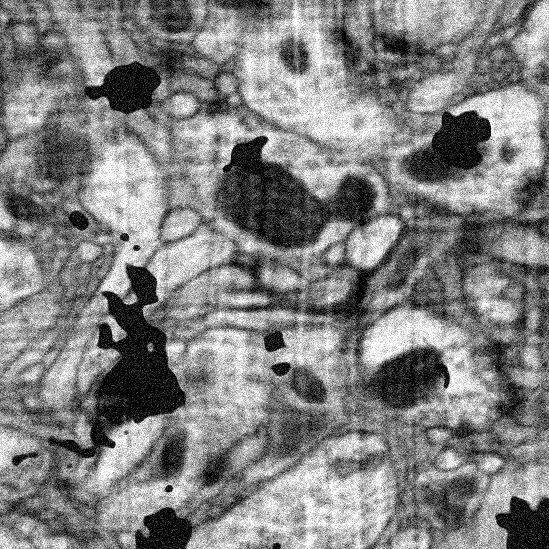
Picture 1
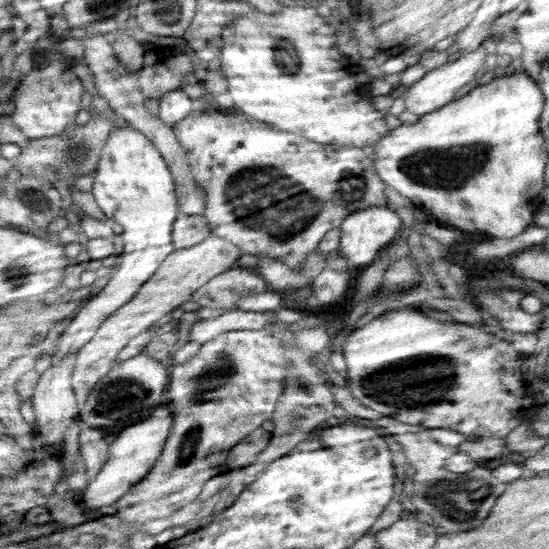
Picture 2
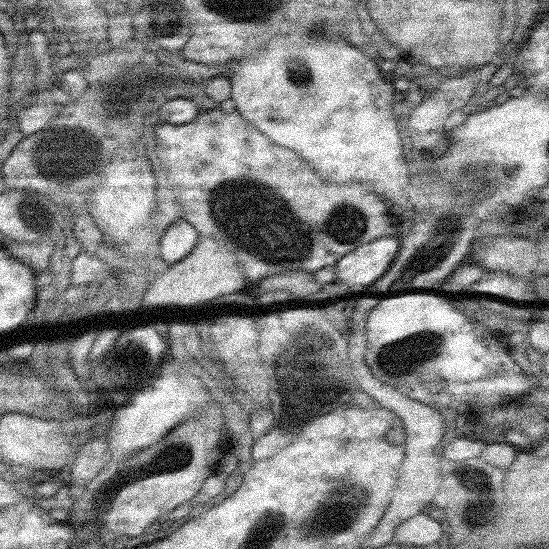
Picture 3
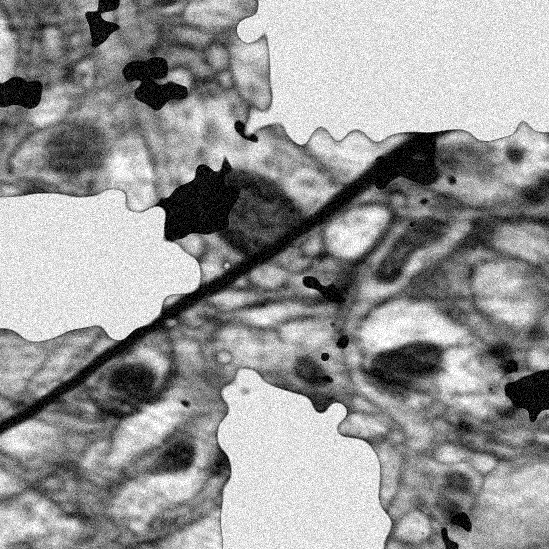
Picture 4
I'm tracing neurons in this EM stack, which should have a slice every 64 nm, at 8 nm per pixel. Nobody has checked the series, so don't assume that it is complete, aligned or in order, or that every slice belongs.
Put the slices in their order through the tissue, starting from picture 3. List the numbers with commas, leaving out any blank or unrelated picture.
3, 4, 1, 2

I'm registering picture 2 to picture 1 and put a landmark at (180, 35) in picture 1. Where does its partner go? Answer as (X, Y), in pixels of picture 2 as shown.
(172, 29)

